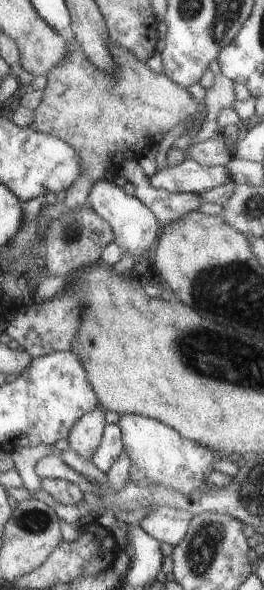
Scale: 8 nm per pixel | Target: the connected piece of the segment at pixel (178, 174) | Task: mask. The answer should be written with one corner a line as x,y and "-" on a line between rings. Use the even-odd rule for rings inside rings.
187,156
176,165
166,164
155,171
149,179
152,187
165,189
172,193
204,193
221,183
232,180
227,167
210,167

